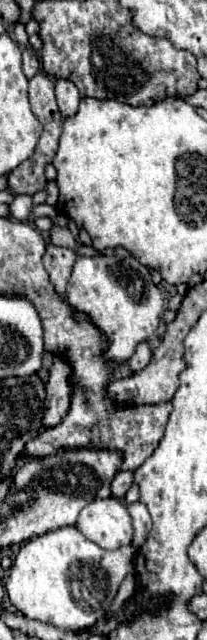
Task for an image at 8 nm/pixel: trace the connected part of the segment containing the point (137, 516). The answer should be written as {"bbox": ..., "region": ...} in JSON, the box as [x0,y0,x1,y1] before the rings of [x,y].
{"bbox":[128,502,152,548],"region":[[[134,502],[128,506],[128,512],[132,516],[132,528],[134,528],[134,536],[132,536],[132,546],[134,548],[140,548],[148,534],[150,534],[150,528],[152,528],[152,522],[150,522],[150,514],[146,510],[146,506],[142,502]]]}

